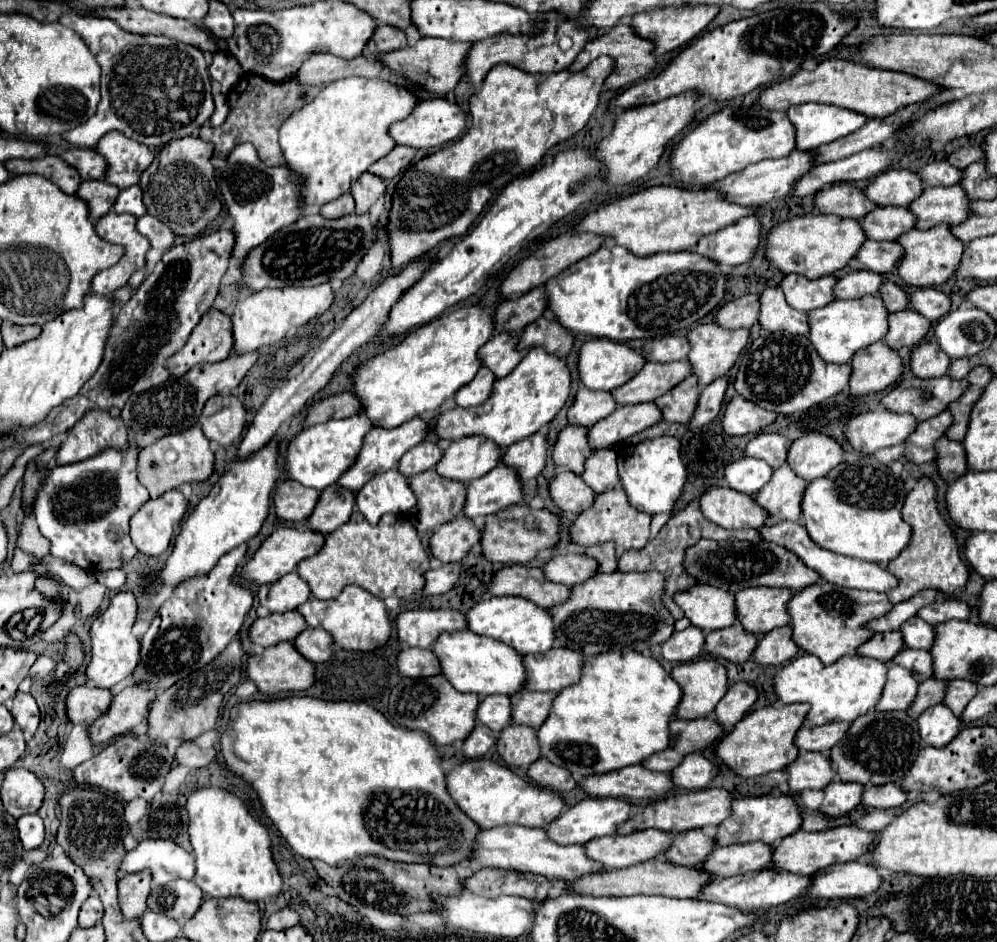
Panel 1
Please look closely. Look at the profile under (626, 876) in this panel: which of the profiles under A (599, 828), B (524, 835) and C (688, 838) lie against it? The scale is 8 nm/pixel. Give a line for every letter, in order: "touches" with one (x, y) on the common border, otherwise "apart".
A: apart
B: touches (582, 875)
C: touches (675, 863)

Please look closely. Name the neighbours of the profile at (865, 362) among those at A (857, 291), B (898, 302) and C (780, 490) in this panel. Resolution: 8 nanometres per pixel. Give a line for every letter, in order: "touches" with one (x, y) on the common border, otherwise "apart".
A: apart
B: apart
C: apart

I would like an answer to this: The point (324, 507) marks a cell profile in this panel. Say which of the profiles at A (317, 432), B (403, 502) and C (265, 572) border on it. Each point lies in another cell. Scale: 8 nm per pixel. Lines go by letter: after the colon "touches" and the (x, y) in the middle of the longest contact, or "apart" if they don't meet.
A: touches (327, 487)
B: touches (354, 501)
C: touches (315, 531)

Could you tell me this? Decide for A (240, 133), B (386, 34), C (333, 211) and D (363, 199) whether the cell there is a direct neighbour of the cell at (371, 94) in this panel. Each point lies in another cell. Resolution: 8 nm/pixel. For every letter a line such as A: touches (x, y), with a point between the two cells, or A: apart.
A: touches (286, 119)
B: apart
C: touches (334, 199)
D: touches (356, 180)

